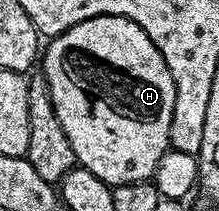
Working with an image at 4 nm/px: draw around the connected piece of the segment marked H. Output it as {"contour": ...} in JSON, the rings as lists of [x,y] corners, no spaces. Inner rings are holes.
{"contour":[[[95,16],[86,22],[78,22],[70,26],[60,36],[53,36],[47,41],[46,47],[42,52],[42,64],[44,60],[44,80],[50,98],[54,102],[54,110],[58,114],[58,122],[62,122],[62,130],[66,130],[66,138],[70,138],[70,146],[74,146],[74,154],[79,167],[90,170],[102,182],[110,186],[117,184],[133,184],[139,180],[151,181],[154,170],[158,162],[163,158],[165,152],[169,151],[170,145],[170,118],[174,114],[174,98],[176,97],[176,87],[174,78],[162,58],[162,54],[150,42],[146,30],[139,28],[132,20],[127,20],[121,16]]]}

